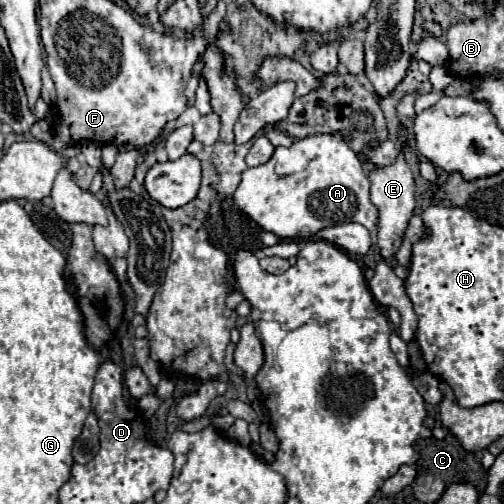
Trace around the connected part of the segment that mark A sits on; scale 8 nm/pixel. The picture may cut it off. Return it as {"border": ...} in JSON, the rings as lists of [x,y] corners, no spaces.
{"border":[[[342,134],[308,136],[302,140],[294,140],[290,148],[278,146],[266,164],[242,172],[242,180],[234,192],[234,204],[260,228],[274,232],[278,238],[310,238],[324,228],[344,222],[362,224],[372,236],[377,230],[378,212],[370,202],[370,180],[362,168],[362,162],[348,148]]]}

